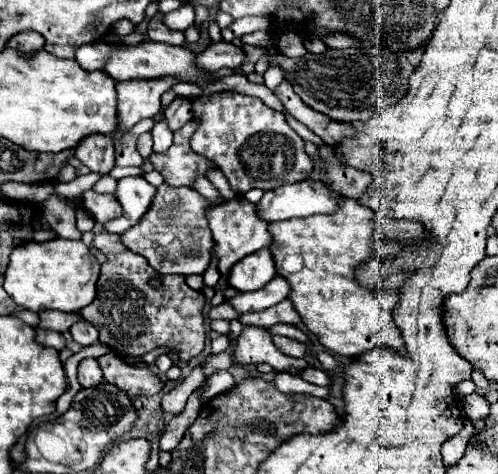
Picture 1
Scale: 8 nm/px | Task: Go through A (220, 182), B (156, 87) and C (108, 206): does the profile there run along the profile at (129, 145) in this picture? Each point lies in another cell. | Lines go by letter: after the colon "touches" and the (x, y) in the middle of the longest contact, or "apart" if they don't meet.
A: apart
B: touches (133, 126)
C: apart

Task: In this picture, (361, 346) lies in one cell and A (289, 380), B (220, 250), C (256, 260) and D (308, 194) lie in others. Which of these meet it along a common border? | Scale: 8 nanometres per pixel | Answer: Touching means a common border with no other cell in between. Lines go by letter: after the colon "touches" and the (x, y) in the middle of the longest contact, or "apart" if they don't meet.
A: apart
B: touches (270, 234)
C: touches (273, 261)
D: touches (310, 215)

